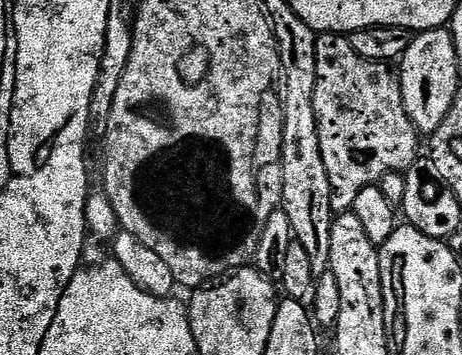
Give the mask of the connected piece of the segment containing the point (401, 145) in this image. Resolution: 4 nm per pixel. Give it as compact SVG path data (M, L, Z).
M325 33L315 38L315 62L317 63L317 83L315 84L315 114L317 115L317 127L321 139L321 155L325 159L325 171L329 171L331 188L334 190L331 195L331 208L335 211L347 211L352 208L355 197L366 185L374 185L379 182L386 173L403 173L416 164L419 153L420 134L417 132L414 123L409 119L405 111L405 103L401 95L398 76L382 60L370 61L362 58L350 46L348 38L338 33Z

